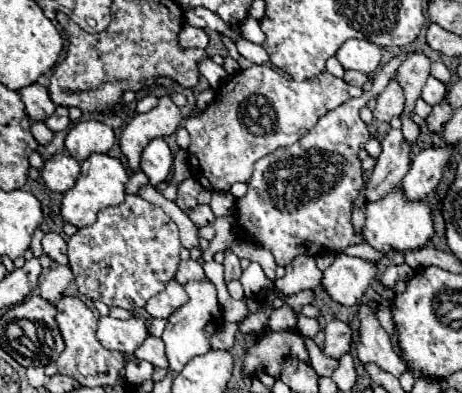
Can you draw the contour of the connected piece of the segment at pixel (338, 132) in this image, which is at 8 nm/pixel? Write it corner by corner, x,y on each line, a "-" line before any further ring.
412,52
388,60
378,74
374,74
372,88
368,92
330,110
296,144
278,148
254,164
248,194
238,200
238,230
242,238
254,240
262,248
270,250
278,266
286,266
300,254
336,254
344,252
352,244
364,242
364,236
358,234
350,222
354,200
364,188
364,170
358,152
372,138
358,112
368,104
368,100
376,98
386,88
386,84
396,76
398,66
410,54

